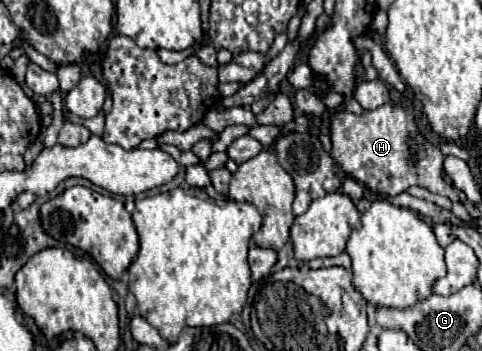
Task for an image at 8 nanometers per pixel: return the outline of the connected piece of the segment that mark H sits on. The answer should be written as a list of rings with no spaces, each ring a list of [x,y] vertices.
[[[392,102],[376,108],[364,110],[360,116],[340,110],[334,112],[330,118],[330,140],[332,140],[332,158],[342,166],[346,176],[362,182],[376,194],[396,196],[406,192],[410,186],[424,186],[434,194],[448,196],[452,202],[458,202],[458,194],[452,186],[448,186],[442,178],[442,152],[432,146],[422,136],[422,160],[414,164],[410,160],[408,150],[408,136],[416,132],[414,116]]]

